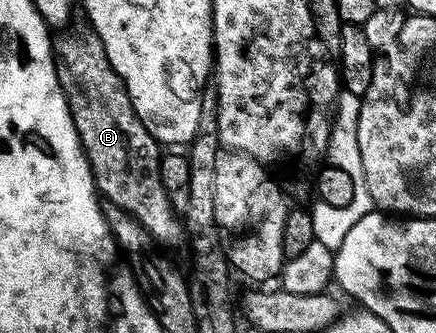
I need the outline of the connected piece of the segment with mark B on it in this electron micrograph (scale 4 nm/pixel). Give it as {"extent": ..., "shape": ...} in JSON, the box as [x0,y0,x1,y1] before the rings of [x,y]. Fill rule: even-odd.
{"extent":[54,20,177,242],"shape":[[[86,20],[77,21],[74,22],[75,29],[68,28],[63,31],[68,31],[68,33],[54,38],[55,70],[57,79],[61,83],[61,91],[65,95],[65,103],[69,107],[69,115],[73,119],[73,127],[77,127],[77,135],[83,145],[83,154],[87,156],[91,172],[95,174],[96,190],[106,200],[108,197],[112,206],[122,209],[124,213],[135,218],[141,228],[147,230],[156,242],[163,241],[167,237],[167,232],[174,227],[177,214],[172,209],[169,199],[165,195],[165,187],[161,183],[160,142],[155,140],[155,136],[148,131],[145,123],[141,123],[141,119],[129,99],[125,83],[117,75],[117,71],[113,71],[113,67],[109,63],[109,55],[105,55],[105,47],[101,43],[97,31],[92,29]]]}

